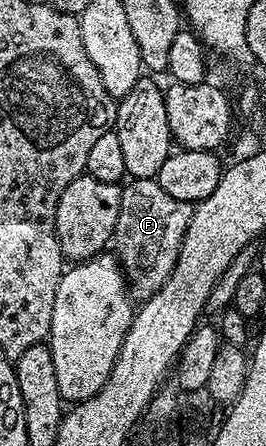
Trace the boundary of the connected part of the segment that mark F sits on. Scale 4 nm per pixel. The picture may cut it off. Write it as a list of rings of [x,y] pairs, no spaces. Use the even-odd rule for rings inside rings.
[[[133,178],[123,187],[114,235],[114,253],[120,259],[133,299],[148,298],[158,292],[162,284],[166,284],[170,272],[174,272],[193,209],[193,203],[179,202],[174,200],[174,196],[166,196],[155,178]]]

